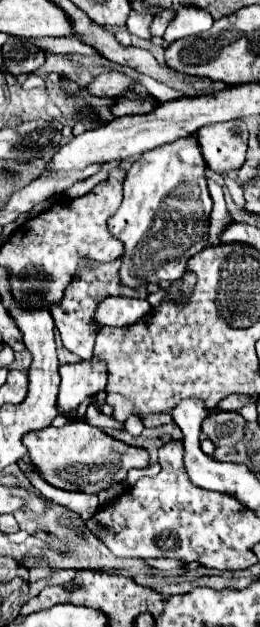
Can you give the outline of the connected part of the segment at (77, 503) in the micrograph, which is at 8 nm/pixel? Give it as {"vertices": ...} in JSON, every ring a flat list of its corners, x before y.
{"vertices":[[17,460,19,468,23,470,23,474,27,476,27,480,33,484,33,488,37,492,41,492,45,498,49,498,51,502,63,506,63,508,69,508,73,512,77,512,83,520,91,518,97,508,99,508,99,500,95,494,83,494,83,492,65,492,65,490,57,490,53,486,49,486,41,476,39,472,35,470,35,466,29,462,29,460]]}

